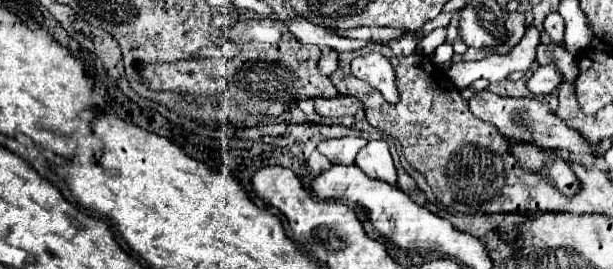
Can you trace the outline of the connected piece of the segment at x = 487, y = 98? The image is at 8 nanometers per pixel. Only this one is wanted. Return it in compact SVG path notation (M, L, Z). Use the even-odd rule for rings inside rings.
M483 90L469 98L469 108L471 114L477 116L479 120L493 124L503 136L509 140L523 140L523 142L533 142L539 144L541 148L557 148L557 150L571 150L577 154L591 154L595 152L595 146L589 146L575 130L571 130L563 120L559 120L555 114L547 110L545 104L531 100L531 98L505 98L497 96L489 90Z

